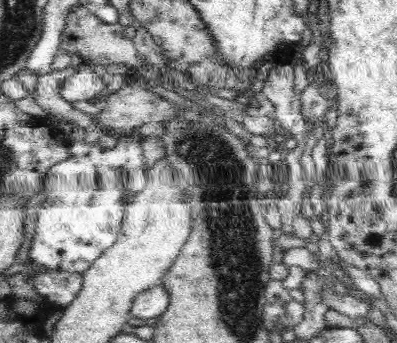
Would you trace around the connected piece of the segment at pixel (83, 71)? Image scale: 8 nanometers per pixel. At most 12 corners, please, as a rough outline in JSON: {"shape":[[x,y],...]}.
{"shape":[[81,63],[64,80],[70,103],[91,101],[106,89],[107,74]]}

